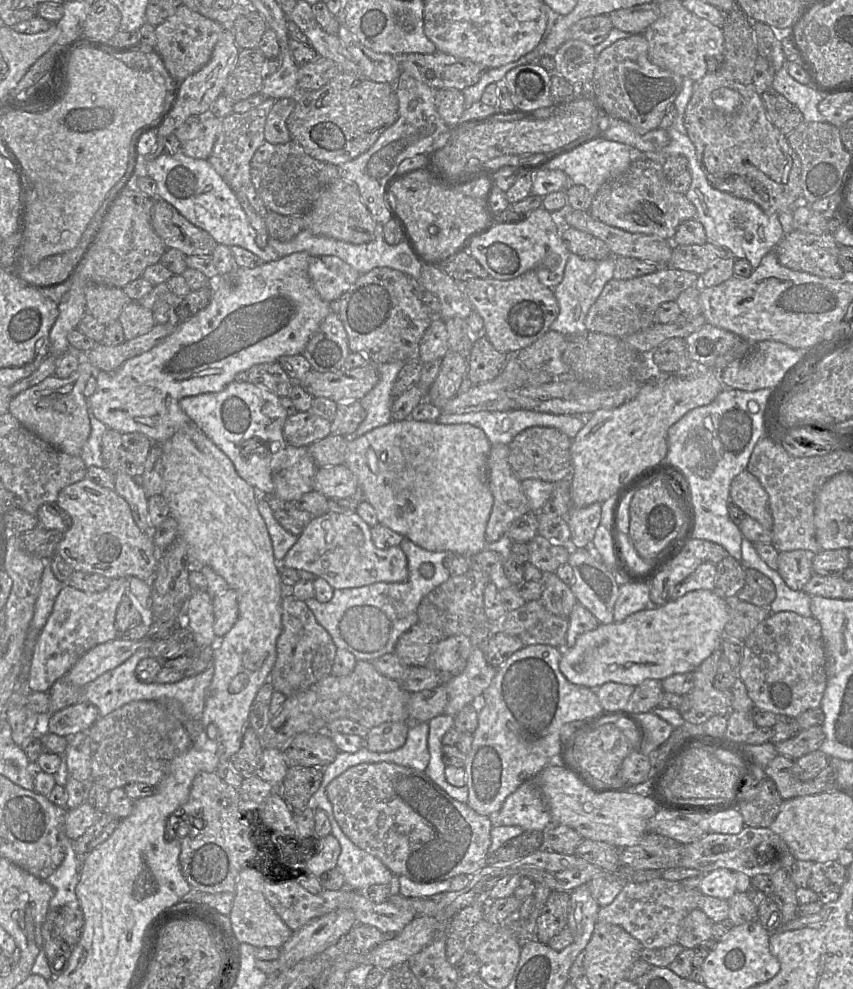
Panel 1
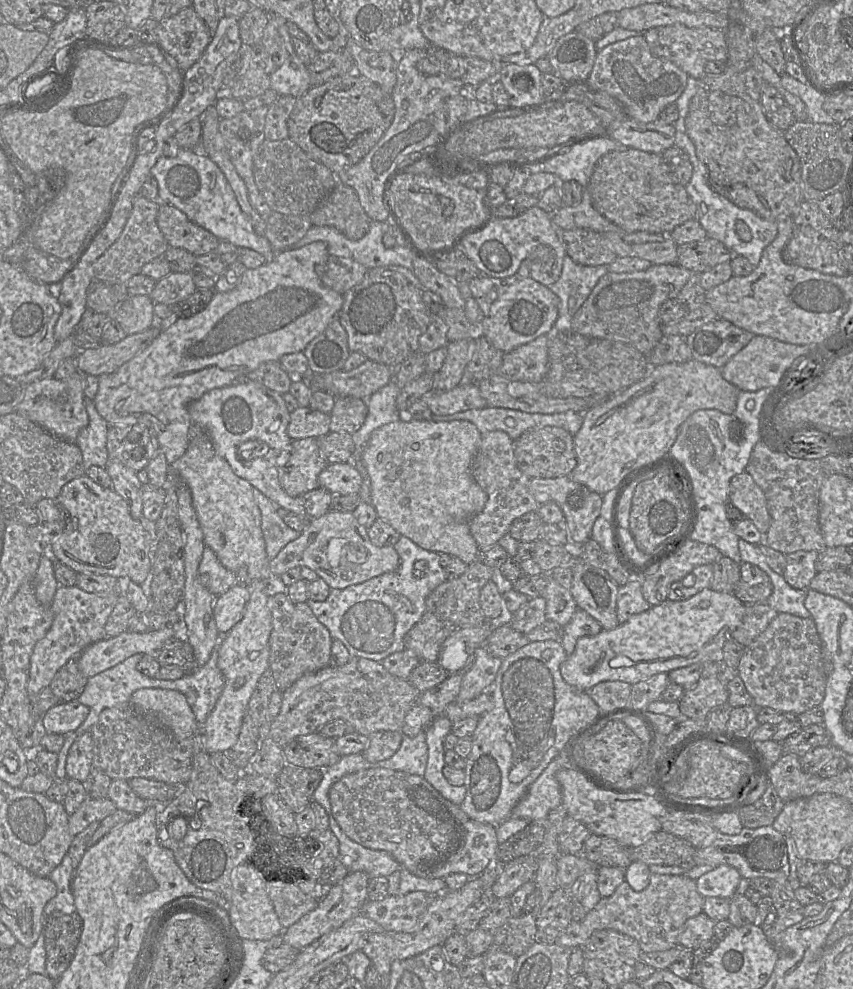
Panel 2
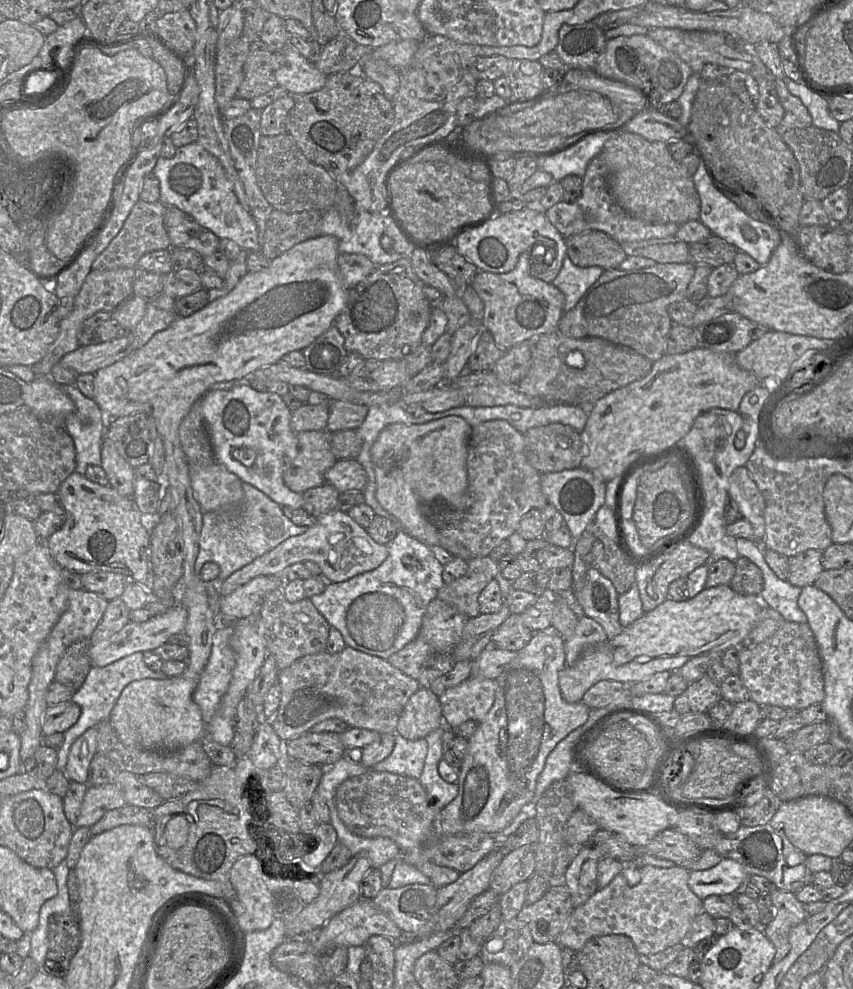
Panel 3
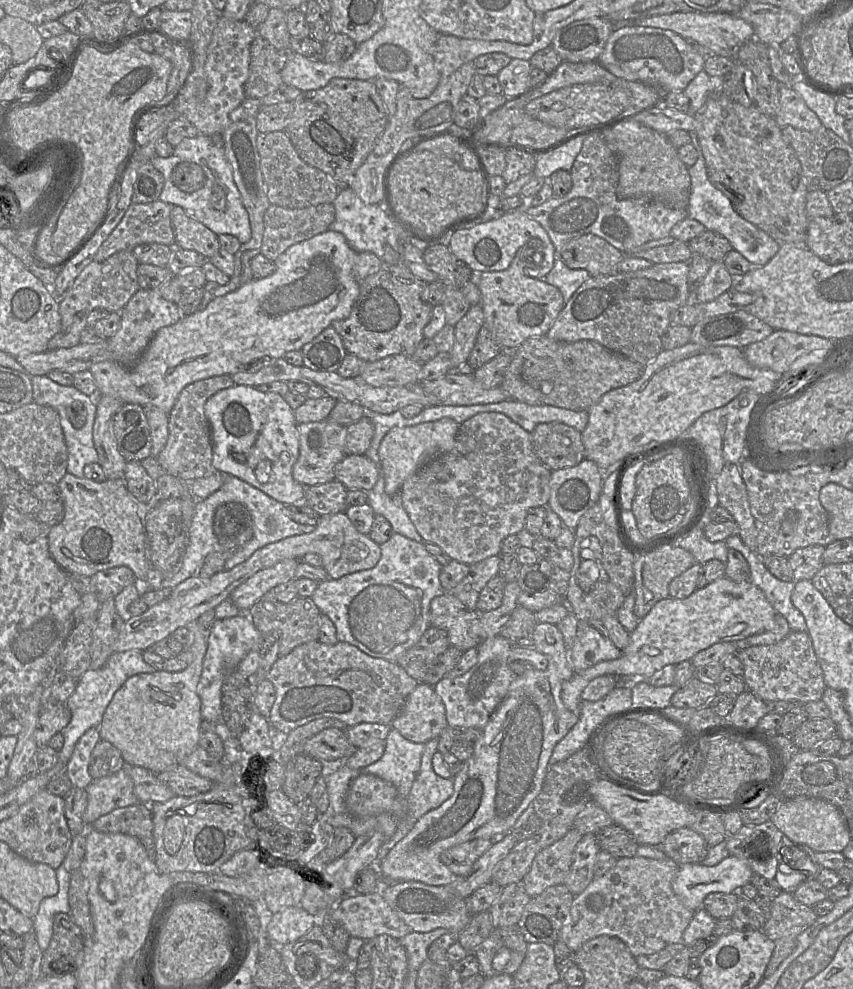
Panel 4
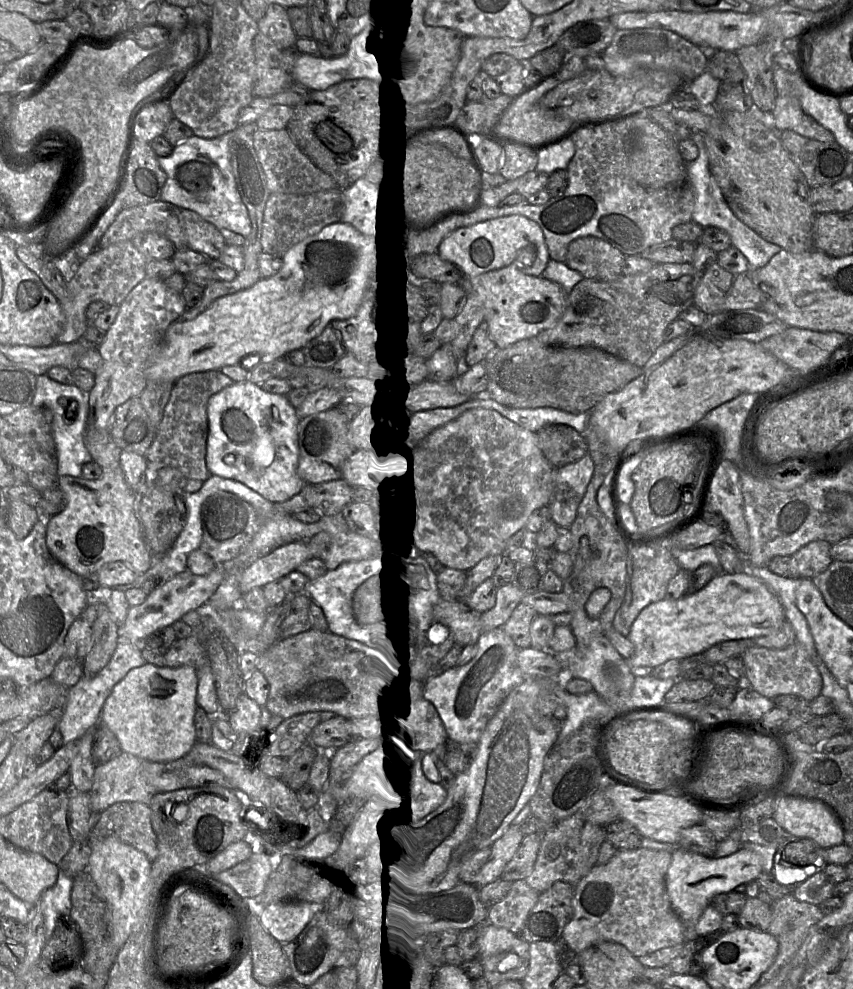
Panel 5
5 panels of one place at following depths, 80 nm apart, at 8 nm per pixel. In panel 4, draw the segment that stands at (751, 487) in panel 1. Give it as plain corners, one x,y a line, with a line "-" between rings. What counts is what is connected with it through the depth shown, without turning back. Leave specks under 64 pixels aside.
725,464
717,478
717,497
718,504
734,517
742,542
756,552
757,529
739,464

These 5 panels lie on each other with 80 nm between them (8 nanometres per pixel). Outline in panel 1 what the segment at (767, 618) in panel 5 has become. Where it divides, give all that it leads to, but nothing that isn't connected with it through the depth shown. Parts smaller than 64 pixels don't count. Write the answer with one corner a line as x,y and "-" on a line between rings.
710,590
691,591
655,609
638,611
621,622
599,624
596,629
579,635
573,647
562,651
559,669
570,683
591,689
607,682
636,687
646,680
662,681
674,674
695,671
715,650
721,648
728,620
729,600

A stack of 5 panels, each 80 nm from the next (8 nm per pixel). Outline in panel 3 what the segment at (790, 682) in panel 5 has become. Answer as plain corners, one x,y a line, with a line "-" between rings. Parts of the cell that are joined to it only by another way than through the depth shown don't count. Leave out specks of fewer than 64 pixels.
784,621
768,639
740,651
739,677
749,698
759,706
773,705
802,710
824,699
822,662
817,643
808,623

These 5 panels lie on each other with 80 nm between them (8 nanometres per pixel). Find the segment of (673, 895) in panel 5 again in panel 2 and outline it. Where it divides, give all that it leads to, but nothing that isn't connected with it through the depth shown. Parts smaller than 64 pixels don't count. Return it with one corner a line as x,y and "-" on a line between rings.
720,865
696,880
698,892
705,897
731,899
742,876
734,867

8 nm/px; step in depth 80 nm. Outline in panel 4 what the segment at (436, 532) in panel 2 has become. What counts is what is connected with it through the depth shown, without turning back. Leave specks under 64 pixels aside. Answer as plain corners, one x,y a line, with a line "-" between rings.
442,418
414,426
393,427
383,437
379,449
379,467
388,495
400,493
403,482
434,457
450,452
454,447
459,425
451,418

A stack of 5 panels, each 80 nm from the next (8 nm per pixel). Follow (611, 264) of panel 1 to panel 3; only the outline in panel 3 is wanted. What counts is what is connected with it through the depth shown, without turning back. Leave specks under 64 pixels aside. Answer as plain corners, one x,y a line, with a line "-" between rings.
566,255
559,274
551,282
565,296
563,311
571,310
603,272
604,269
599,266
576,266

